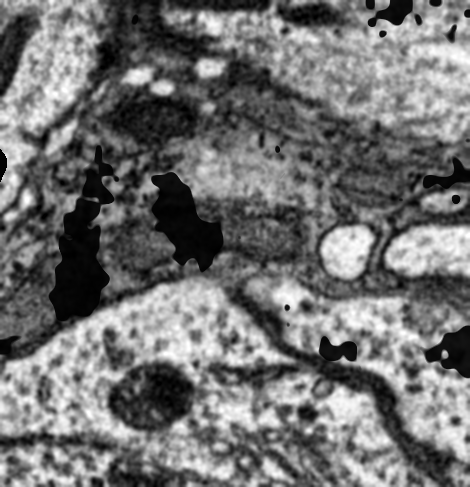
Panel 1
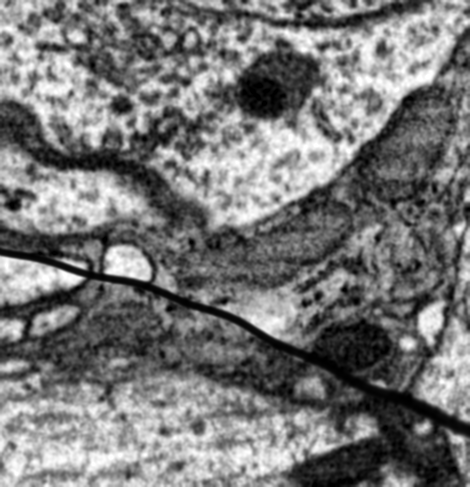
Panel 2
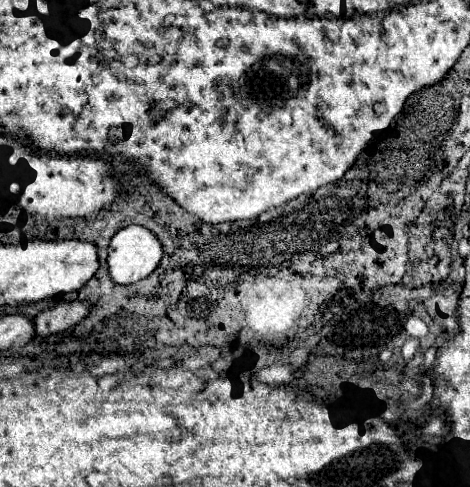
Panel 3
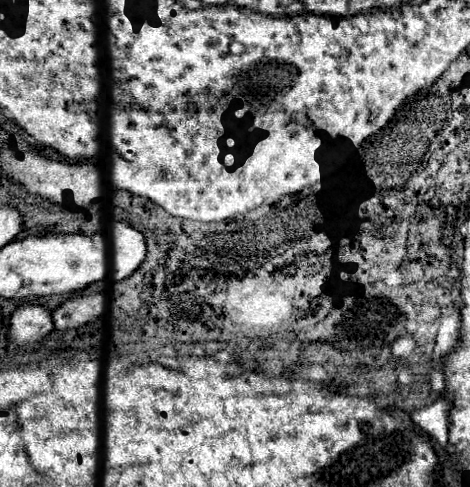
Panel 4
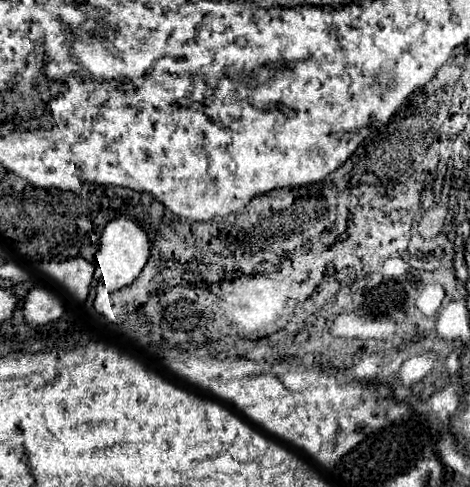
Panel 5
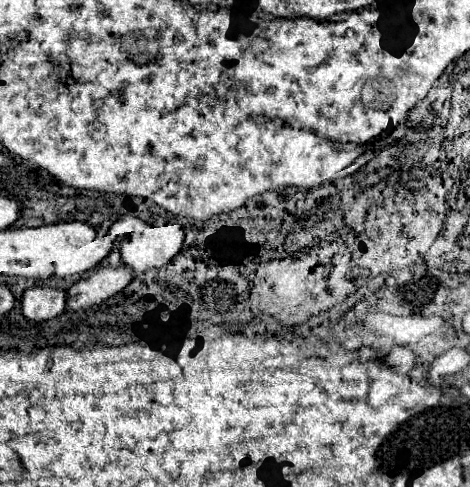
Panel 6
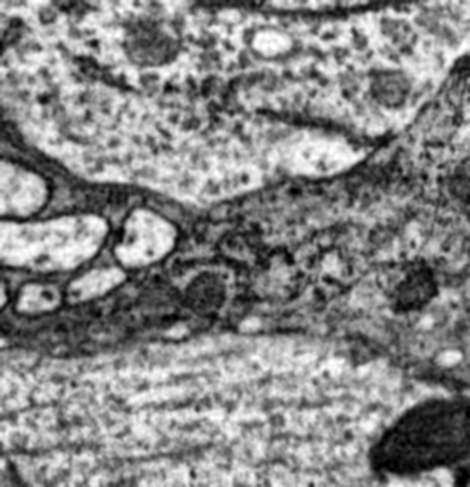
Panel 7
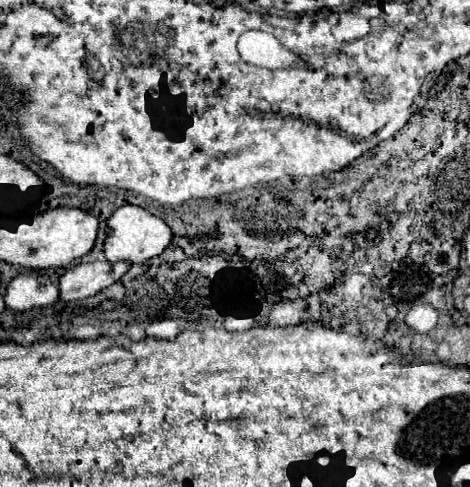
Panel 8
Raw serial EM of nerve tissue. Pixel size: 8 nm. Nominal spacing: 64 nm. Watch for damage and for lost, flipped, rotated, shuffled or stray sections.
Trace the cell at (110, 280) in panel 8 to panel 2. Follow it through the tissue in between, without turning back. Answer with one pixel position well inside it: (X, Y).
(62, 316)

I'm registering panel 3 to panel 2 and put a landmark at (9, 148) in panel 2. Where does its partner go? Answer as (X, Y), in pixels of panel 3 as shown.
(14, 136)

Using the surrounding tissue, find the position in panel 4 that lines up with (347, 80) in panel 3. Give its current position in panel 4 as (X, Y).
(339, 80)

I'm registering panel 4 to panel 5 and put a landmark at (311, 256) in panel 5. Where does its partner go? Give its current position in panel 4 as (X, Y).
(313, 258)

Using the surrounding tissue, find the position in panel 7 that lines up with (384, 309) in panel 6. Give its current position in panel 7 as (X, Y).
(372, 313)

